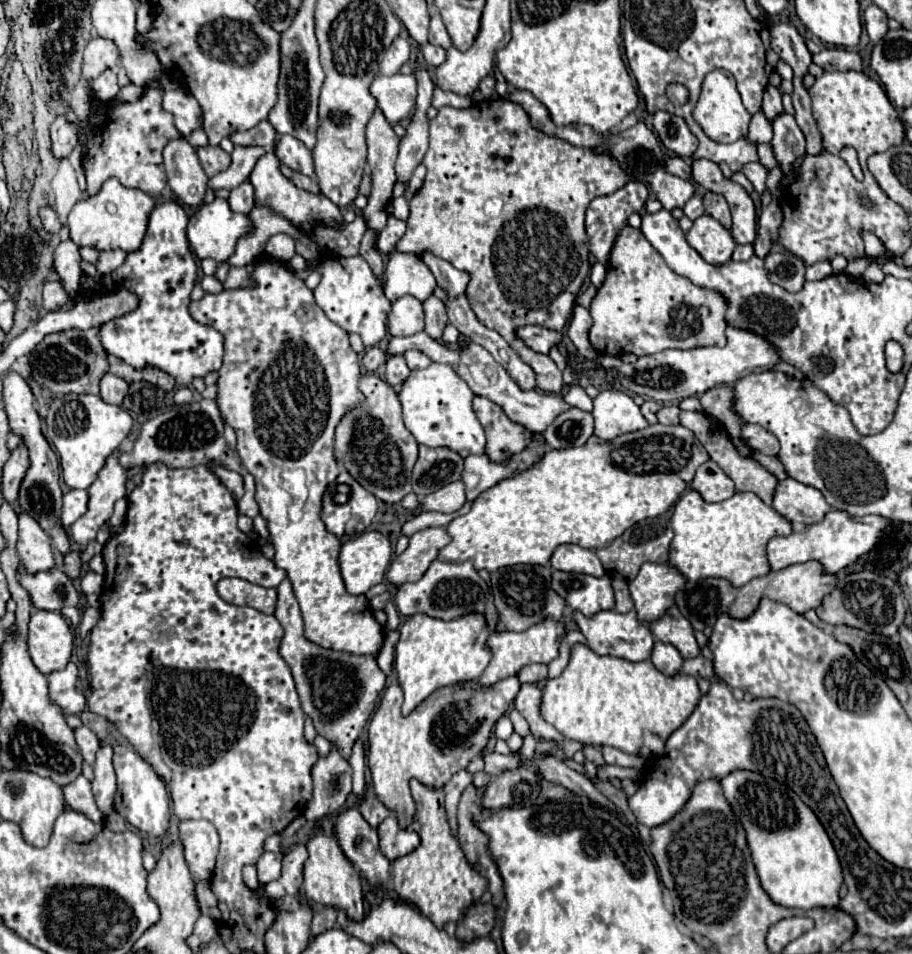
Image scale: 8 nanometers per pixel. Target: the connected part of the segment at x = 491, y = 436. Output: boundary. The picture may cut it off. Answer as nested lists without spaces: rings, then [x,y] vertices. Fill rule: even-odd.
[[[475,395],[473,411],[485,429],[485,435],[487,435],[485,455],[493,463],[505,463],[513,455],[527,449],[531,431],[525,429],[523,425],[517,425],[509,417],[505,417],[505,411],[501,409],[501,405],[493,405],[493,401],[489,401],[487,397]]]

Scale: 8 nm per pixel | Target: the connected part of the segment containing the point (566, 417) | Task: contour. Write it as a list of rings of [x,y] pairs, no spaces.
[[[577,407],[567,409],[557,415],[557,419],[545,429],[543,437],[551,449],[567,449],[575,445],[583,445],[593,435],[593,417],[587,411]]]

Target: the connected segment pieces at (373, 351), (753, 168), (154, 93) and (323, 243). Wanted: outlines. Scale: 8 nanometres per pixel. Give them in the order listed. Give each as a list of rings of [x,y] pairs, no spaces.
[[[371,347],[369,351],[365,351],[365,357],[363,357],[363,367],[367,369],[367,371],[375,371],[379,365],[383,365],[389,357],[393,357],[393,355],[389,355],[387,351],[383,351],[383,349],[379,349],[379,347]]]
[[[749,163],[741,169],[745,173],[745,177],[753,183],[755,191],[757,193],[763,193],[765,191],[765,177],[767,177],[767,169],[761,165],[761,163]]]
[[[153,81],[153,85],[145,85],[143,95],[133,103],[107,103],[103,105],[105,109],[90,109],[86,124],[91,135],[83,159],[89,195],[95,195],[109,177],[117,177],[125,187],[141,189],[153,197],[161,195],[167,185],[161,151],[167,141],[179,137],[179,131],[173,125],[173,115],[165,113],[161,97],[163,89]]]
[[[357,215],[357,219],[353,223],[347,223],[341,231],[333,229],[333,227],[317,227],[313,231],[313,239],[317,241],[319,247],[327,247],[335,255],[355,257],[355,255],[359,255],[359,243],[361,243],[361,237],[365,235],[365,231],[367,231],[365,219],[361,215]]]

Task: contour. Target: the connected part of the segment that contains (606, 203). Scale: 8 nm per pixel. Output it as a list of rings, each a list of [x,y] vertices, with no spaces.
[[[627,181],[625,187],[617,189],[617,193],[609,193],[605,197],[595,197],[587,209],[587,219],[585,219],[585,227],[587,227],[587,239],[589,239],[589,251],[597,257],[597,261],[601,261],[603,265],[607,265],[609,261],[609,251],[611,245],[615,241],[615,237],[619,235],[621,227],[627,223],[627,217],[633,211],[641,211],[645,201],[649,197],[647,187],[641,181]]]

